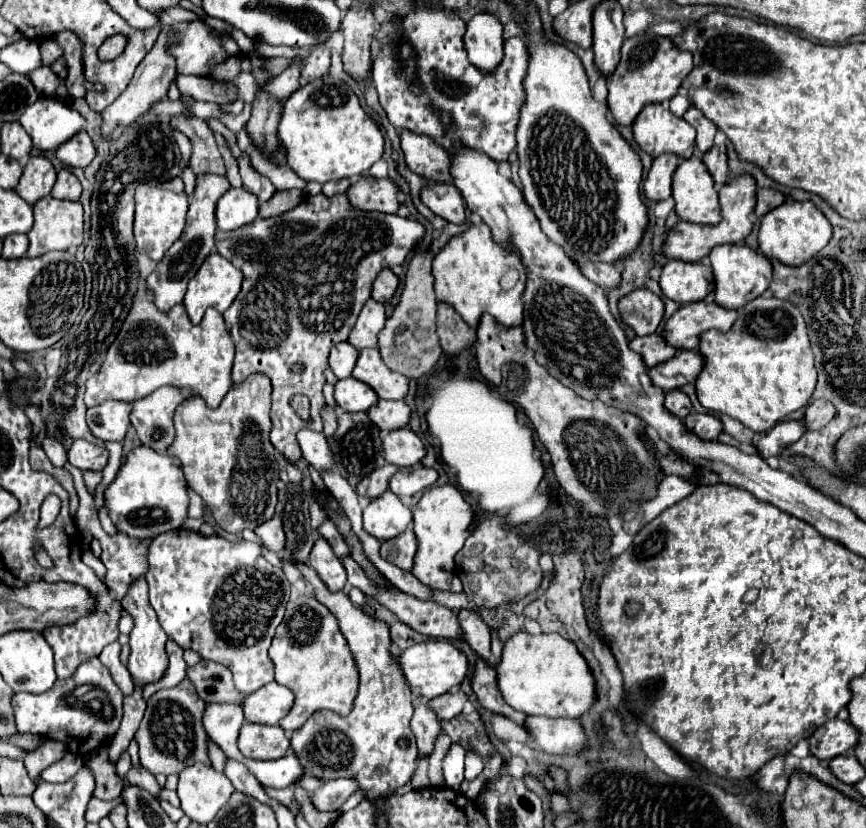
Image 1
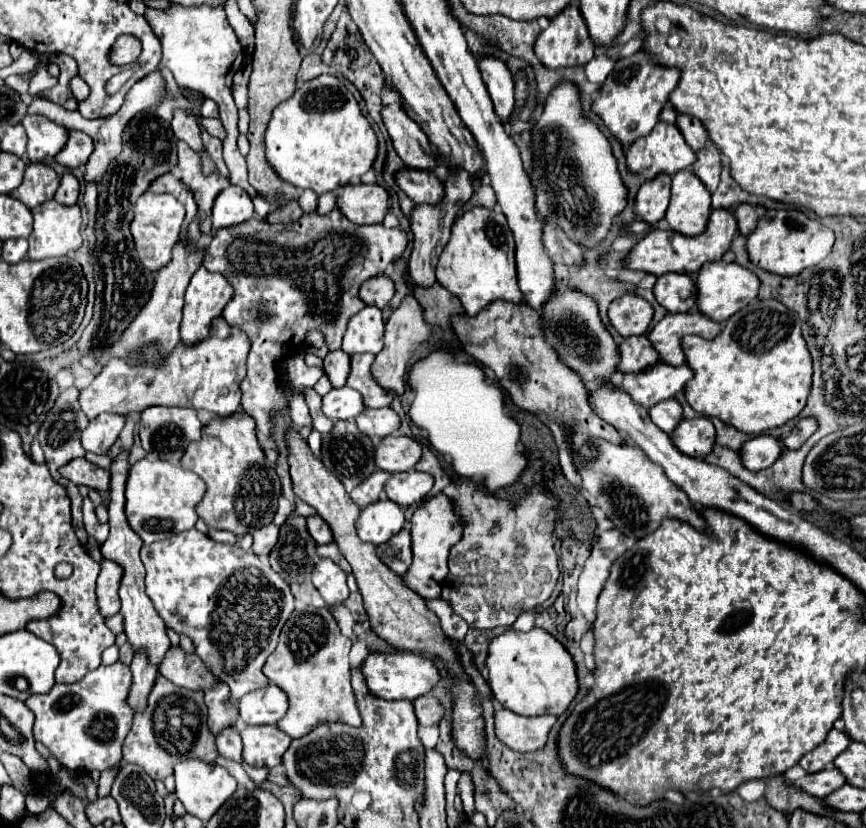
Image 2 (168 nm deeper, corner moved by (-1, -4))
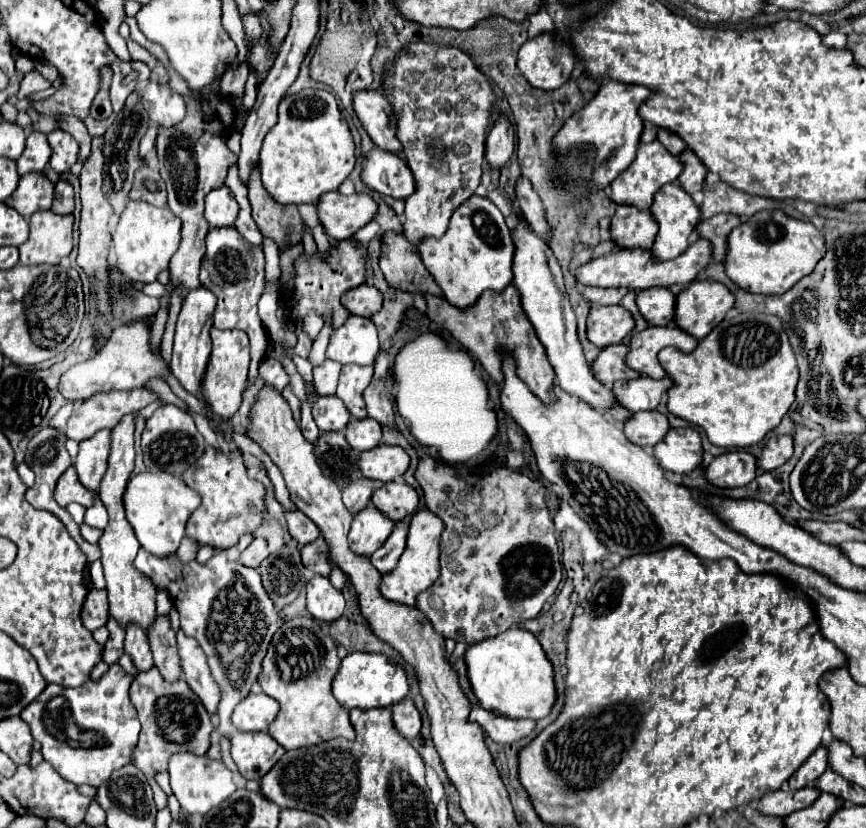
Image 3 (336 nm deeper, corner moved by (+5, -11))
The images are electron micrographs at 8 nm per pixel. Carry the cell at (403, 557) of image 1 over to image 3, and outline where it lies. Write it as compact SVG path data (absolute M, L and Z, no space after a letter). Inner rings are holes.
M396 527L392 531L392 535L386 539L386 543L378 551L374 551L370 559L372 559L374 567L382 575L390 573L396 567L402 551L404 551L404 547L406 547L406 529L404 527Z

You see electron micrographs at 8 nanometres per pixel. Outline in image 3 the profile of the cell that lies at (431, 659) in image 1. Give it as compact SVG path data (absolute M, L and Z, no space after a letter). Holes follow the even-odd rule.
M348 653L342 659L340 669L332 681L332 693L336 701L348 711L354 707L360 707L360 709L390 707L392 703L398 703L400 699L404 699L408 695L408 689L410 689L410 681L406 671L394 661L378 653Z

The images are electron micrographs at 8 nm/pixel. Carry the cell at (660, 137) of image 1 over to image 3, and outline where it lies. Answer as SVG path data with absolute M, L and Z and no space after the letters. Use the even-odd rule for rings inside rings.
M652 141L648 145L640 145L638 153L636 153L636 159L628 167L628 171L624 171L624 175L620 175L610 185L610 201L616 203L616 205L632 205L632 207L636 207L640 211L650 209L654 193L662 185L676 181L680 177L680 171L682 171L682 163L674 155L670 155L666 151L666 147L660 145L660 141Z

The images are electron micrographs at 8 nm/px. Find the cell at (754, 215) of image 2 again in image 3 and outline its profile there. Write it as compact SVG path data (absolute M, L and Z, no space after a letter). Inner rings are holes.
M716 215L712 219L700 221L700 225L696 227L698 237L704 237L706 241L710 241L712 245L712 263L720 263L724 259L724 251L726 251L726 235L728 231L732 231L734 227L738 227L742 221L736 219L736 215Z

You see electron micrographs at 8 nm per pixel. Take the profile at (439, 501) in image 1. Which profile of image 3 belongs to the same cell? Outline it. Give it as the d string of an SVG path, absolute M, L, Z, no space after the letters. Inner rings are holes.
M426 509L418 511L412 517L410 531L408 531L408 545L406 545L396 569L382 575L382 581L380 581L380 593L388 601L396 601L396 603L402 603L402 605L412 605L416 601L416 595L422 593L424 589L428 589L438 579L438 575L440 575L438 555L440 555L442 529L444 529L444 523L440 523L440 519L432 513L428 513Z

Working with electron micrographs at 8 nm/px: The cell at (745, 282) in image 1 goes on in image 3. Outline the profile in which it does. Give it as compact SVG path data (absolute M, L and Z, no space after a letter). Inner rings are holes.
M698 279L678 293L674 323L694 339L702 339L732 307L734 295L722 283Z

